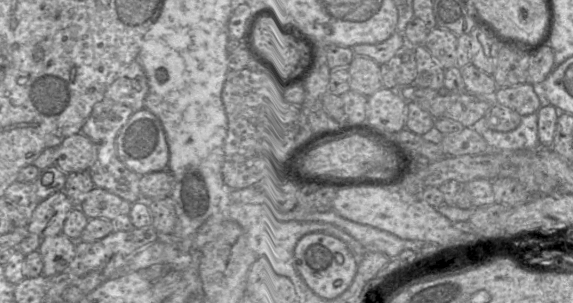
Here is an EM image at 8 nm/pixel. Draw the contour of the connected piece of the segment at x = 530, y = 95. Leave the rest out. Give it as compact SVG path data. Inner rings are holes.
M530 83L498 88L493 95L493 101L516 111L522 116L536 113L541 107L539 96Z

